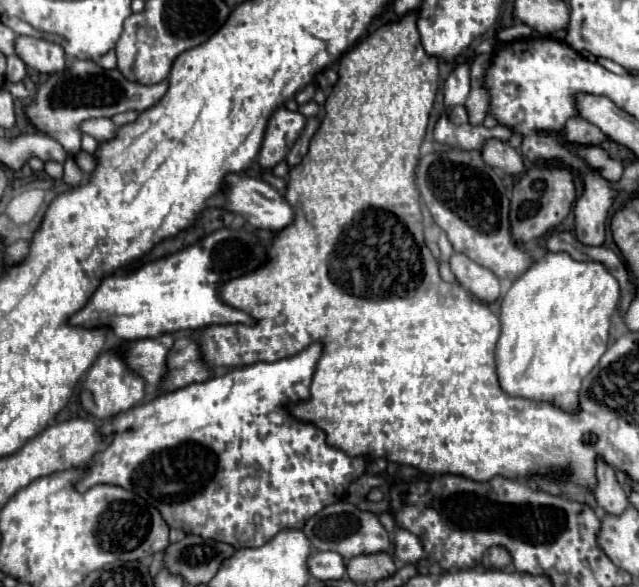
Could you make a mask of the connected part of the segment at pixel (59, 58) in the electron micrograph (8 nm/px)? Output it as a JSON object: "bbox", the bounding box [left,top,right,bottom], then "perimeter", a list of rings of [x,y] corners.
{"bbox":[17,36,67,74],"perimeter":[[[19,36],[17,38],[17,56],[25,60],[25,64],[41,74],[53,74],[65,70],[67,54],[59,44],[53,44],[43,38],[29,38]]]}

